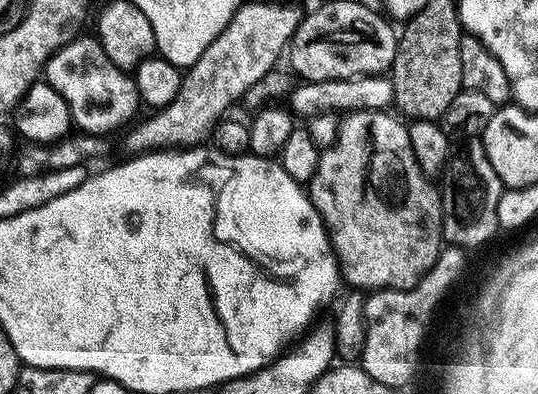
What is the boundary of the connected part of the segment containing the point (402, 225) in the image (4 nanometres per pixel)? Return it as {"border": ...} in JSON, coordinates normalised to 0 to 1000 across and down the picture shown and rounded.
{"border":[[[708,279],[704,284],[651,284],[630,307],[625,327],[625,358],[612,376],[600,378],[591,411],[591,431],[584,431],[584,452],[572,459],[569,485],[580,505],[580,518],[591,533],[599,563],[606,574],[610,599],[617,609],[617,629],[625,640],[625,662],[632,668],[632,698],[641,713],[647,711],[656,734],[712,736],[730,731],[732,736],[755,736],[768,731],[783,706],[790,701],[807,675],[807,665],[818,652],[822,602],[825,594],[825,546],[818,520],[816,475],[777,421],[777,401],[770,401],[770,371],[762,371],[762,340],[758,315],[749,302],[734,305],[727,282]]]}

